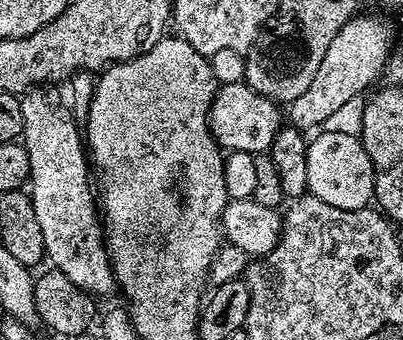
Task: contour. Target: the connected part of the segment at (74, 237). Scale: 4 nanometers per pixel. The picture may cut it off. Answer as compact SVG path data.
M38 84L20 95L21 125L20 141L25 147L25 155L29 161L29 177L27 179L27 193L33 199L35 220L39 220L39 232L43 232L45 258L52 269L63 272L71 284L75 284L86 294L109 294L115 290L113 265L109 262L109 251L105 244L102 223L99 221L99 206L95 201L95 194L89 191L91 186L91 168L87 163L87 148L83 143L83 134L79 129L79 122L73 119L67 103L61 99L56 85Z

